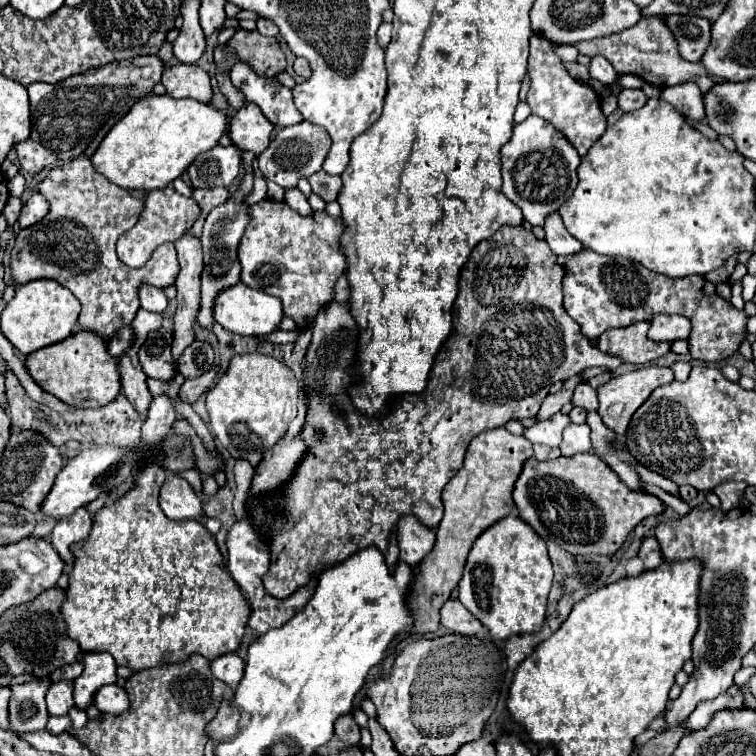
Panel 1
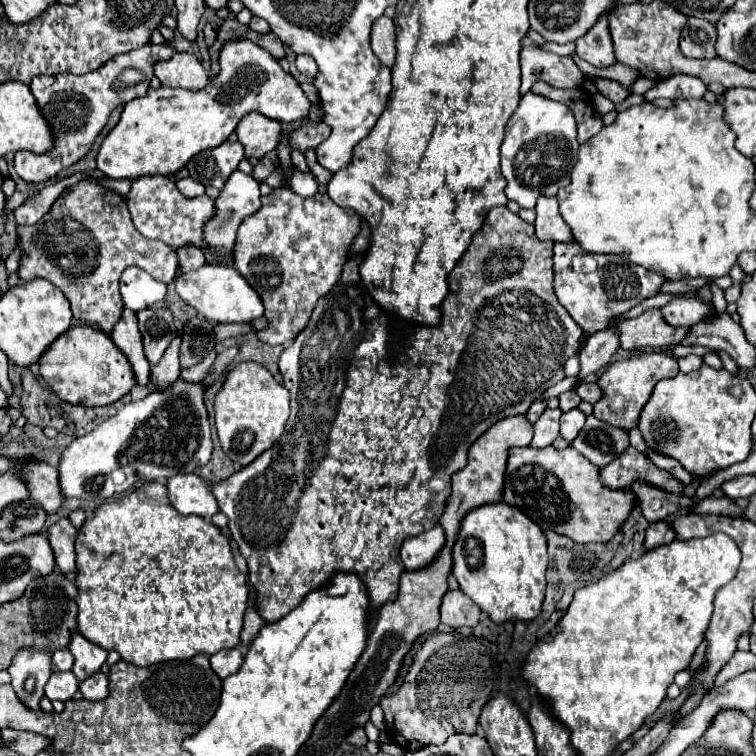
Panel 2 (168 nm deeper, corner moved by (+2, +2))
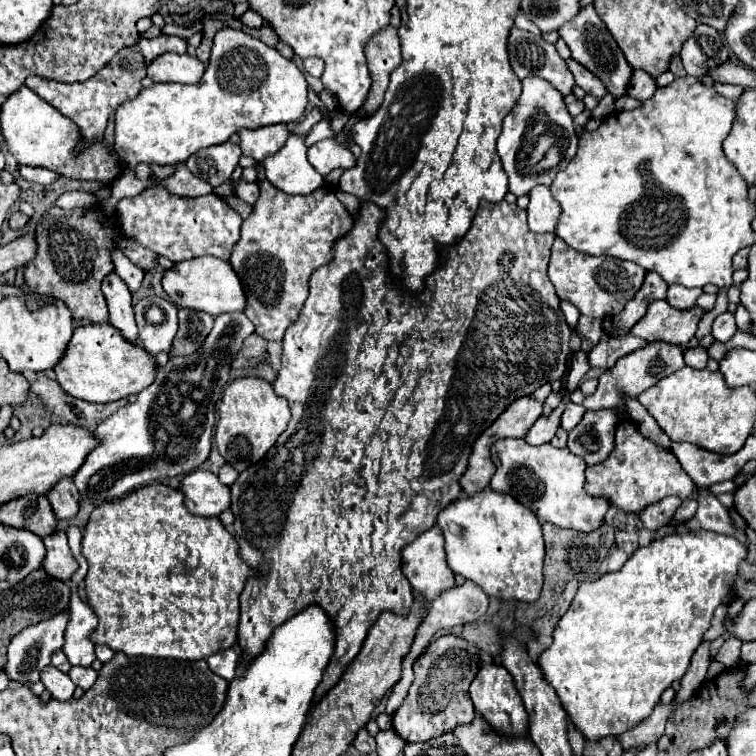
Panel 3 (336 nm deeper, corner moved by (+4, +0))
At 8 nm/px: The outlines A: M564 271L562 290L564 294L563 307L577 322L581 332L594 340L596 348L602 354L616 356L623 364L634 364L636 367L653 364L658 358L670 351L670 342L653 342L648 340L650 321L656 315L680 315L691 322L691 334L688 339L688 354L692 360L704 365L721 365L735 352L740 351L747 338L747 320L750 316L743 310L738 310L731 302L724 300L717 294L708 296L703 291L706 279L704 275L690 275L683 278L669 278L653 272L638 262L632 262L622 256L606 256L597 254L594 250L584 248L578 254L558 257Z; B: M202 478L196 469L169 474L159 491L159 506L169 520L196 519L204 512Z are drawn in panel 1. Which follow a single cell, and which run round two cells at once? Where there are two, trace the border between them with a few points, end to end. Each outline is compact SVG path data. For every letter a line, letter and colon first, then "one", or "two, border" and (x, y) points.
A: two, border (649, 321), (636, 321), (628, 326), (609, 327), (595, 341)
B: two, border (178, 474), (190, 486), (202, 497)

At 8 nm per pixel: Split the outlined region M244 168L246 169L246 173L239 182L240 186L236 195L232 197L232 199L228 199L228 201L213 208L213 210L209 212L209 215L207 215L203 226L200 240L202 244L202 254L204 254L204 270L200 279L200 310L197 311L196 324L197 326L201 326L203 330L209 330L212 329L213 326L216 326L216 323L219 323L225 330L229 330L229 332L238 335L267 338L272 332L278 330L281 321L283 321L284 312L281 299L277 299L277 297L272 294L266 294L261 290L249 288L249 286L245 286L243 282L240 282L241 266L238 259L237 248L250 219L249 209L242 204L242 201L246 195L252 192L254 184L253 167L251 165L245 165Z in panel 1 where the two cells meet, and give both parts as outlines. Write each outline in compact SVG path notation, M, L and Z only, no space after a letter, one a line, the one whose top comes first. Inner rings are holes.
M245 165L244 168L246 169L246 173L239 182L240 186L236 195L209 212L200 237L202 254L204 254L204 270L200 279L200 310L197 311L196 324L197 326L201 326L203 330L209 330L213 326L216 326L214 299L217 298L217 295L240 282L241 266L237 248L250 219L249 209L242 204L242 201L246 195L252 192L254 184L253 167L251 165Z
M238 282L235 286L222 291L214 299L214 318L216 323L229 332L245 337L267 338L272 332L278 330L283 321L284 312L281 299Z

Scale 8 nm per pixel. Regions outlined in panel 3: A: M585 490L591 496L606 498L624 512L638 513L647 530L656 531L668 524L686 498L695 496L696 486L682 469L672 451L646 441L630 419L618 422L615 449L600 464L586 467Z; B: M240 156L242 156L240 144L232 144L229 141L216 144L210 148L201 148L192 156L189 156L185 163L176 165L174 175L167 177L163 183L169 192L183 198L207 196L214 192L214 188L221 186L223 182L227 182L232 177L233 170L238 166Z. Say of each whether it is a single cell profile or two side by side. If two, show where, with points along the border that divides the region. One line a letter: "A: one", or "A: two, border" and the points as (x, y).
A: two, border (681, 501), (676, 496), (667, 495), (637, 512)
B: two, border (183, 163), (190, 172), (206, 181), (213, 188)

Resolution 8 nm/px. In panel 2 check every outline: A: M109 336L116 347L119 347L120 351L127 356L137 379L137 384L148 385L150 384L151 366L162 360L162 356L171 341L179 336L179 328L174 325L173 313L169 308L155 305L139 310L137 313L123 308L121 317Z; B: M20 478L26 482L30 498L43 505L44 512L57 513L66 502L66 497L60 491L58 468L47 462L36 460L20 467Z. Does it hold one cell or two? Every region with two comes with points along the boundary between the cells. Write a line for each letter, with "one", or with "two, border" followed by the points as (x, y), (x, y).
A: two, border (136, 313), (137, 327), (141, 336), (144, 356), (151, 365)
B: one

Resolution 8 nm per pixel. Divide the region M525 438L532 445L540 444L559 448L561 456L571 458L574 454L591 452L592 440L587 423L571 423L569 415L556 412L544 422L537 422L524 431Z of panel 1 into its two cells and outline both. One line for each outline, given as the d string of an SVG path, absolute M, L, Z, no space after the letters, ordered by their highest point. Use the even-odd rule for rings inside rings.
M560 411L544 422L540 421L531 426L531 428L526 428L524 435L532 445L540 444L550 448L557 448L561 445L564 430L570 424L572 423L569 415Z
M572 423L564 430L561 445L558 446L561 456L571 458L574 454L591 452L592 440L587 423Z

